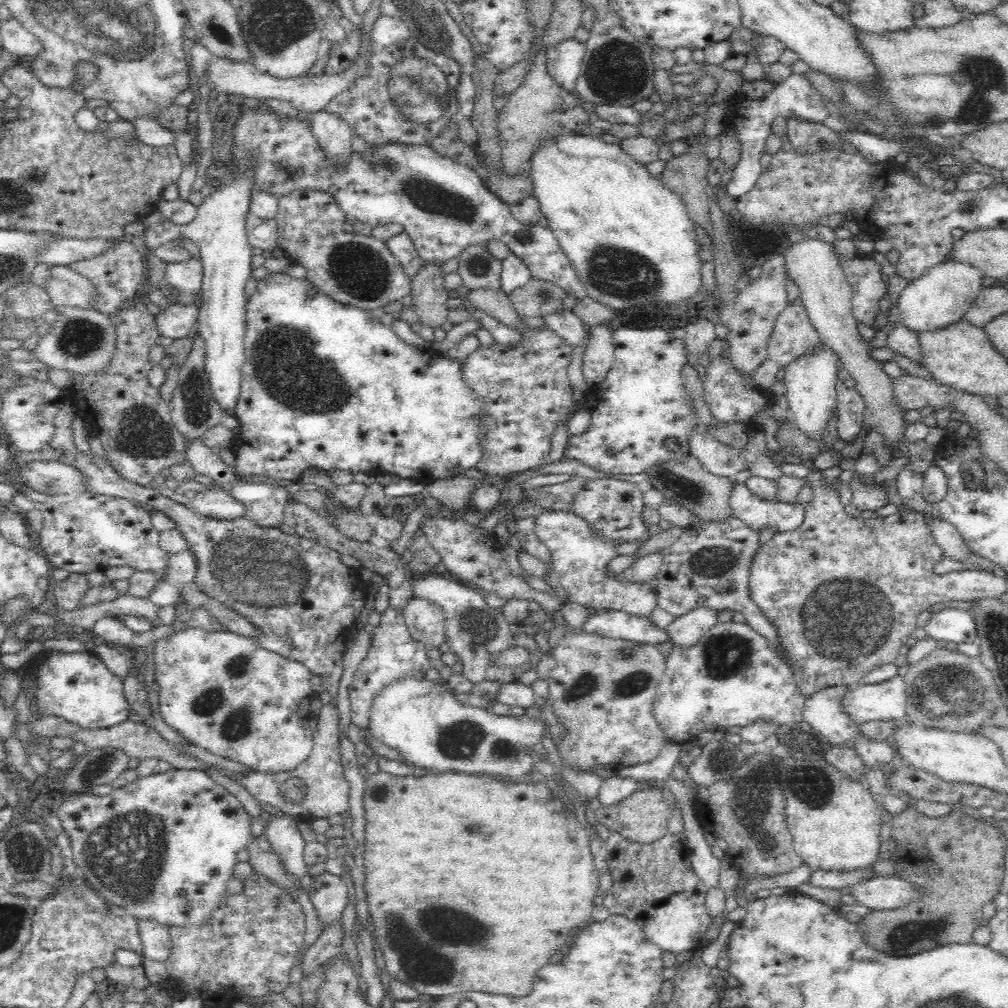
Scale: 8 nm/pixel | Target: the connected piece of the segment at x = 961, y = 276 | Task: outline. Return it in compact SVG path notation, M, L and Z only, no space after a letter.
M952 257L928 267L918 278L908 281L897 300L899 319L906 327L918 332L945 327L963 318L971 303L982 290L986 274L976 265Z

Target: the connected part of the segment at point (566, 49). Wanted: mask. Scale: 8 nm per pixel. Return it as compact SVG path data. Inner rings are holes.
M575 38L563 40L548 48L546 55L548 73L555 79L555 83L574 93L585 55L585 43L578 42Z

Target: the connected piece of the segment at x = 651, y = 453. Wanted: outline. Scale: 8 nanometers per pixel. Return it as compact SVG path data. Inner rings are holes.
M620 326L620 328L613 330L611 341L613 344L613 363L610 370L605 374L605 377L594 386L596 388L596 394L598 394L598 404L596 404L594 408L590 408L590 427L583 434L568 437L563 458L566 458L566 460L578 460L578 462L582 462L582 464L586 464L588 468L592 468L592 470L598 472L627 475L643 473L648 466L660 464L662 460L682 460L684 456L689 454L690 447L688 447L688 442L690 442L690 432L692 432L692 428L696 426L696 423L699 422L694 407L687 404L688 392L684 385L684 377L682 377L681 371L682 366L688 363L683 340L674 338L670 332L666 332L666 330L662 330L662 328L640 329ZM666 440L674 440L678 446L676 446L674 450L668 450L668 448L666 448Z

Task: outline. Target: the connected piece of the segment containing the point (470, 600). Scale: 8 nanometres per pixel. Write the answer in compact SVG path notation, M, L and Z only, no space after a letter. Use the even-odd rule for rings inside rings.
M429 572L419 575L410 575L413 598L428 599L441 606L446 617L446 642L449 650L456 653L462 660L462 674L470 682L482 682L483 680L496 680L496 682L514 682L525 672L534 669L542 659L544 651L537 646L533 636L526 634L522 626L511 624L506 620L503 611L494 610L486 604L484 594L475 588L465 585L460 580L449 580L440 574ZM514 646L527 650L527 661L521 665L500 665L492 661L504 650L510 650Z

